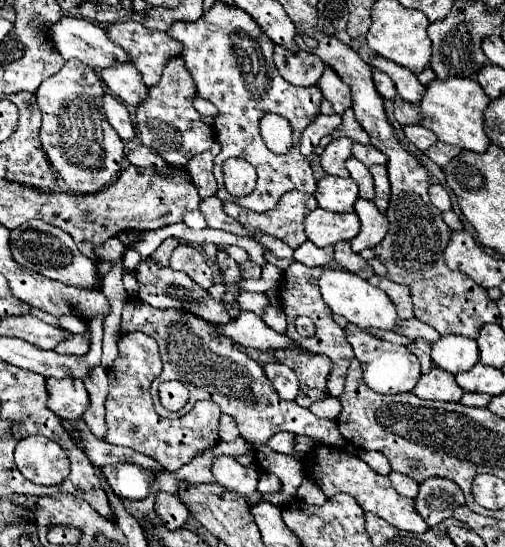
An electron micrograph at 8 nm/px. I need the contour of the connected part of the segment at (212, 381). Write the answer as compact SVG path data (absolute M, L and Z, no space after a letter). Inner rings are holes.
M130 300L124 304L124 310L122 310L122 322L120 322L120 330L126 334L126 332L144 332L146 336L152 336L156 342L158 342L158 348L160 348L160 358L162 358L162 374L156 378L152 383L152 400L154 400L154 407L156 412L163 418L177 419L184 416L189 412L190 408L198 402L198 400L212 400L220 406L222 414L230 414L236 422L238 422L238 430L240 430L240 436L248 442L252 442L256 446L256 464L258 468L262 468L264 472L272 472L280 478L282 482L282 488L280 492L272 496L264 496L265 500L276 504L276 506L283 506L296 499L296 492L298 486L302 484L304 480L304 470L302 470L302 462L296 458L296 456L286 456L286 454L278 454L274 452L272 448L268 448L268 438L274 436L276 432L282 432L282 430L288 430L288 432L294 432L294 434L306 434L310 438L314 438L316 442L330 442L332 446L344 446L346 440L340 436L338 432L338 426L334 420L324 420L324 418L318 418L314 416L308 408L302 408L302 406L296 406L296 402L288 402L288 400L282 400L276 392L274 392L274 386L268 382L266 374L262 372L260 364L254 362L244 350L240 350L236 344L232 344L228 338L224 336L218 336L216 334L216 326L212 322L204 322L202 318L194 316L192 312L188 310L162 310L162 308L152 308L144 302L138 302L138 304L132 304ZM164 380L178 380L182 382L188 390L190 390L190 400L188 404L180 410L180 412L168 412L160 402L158 396L158 387L160 382Z

